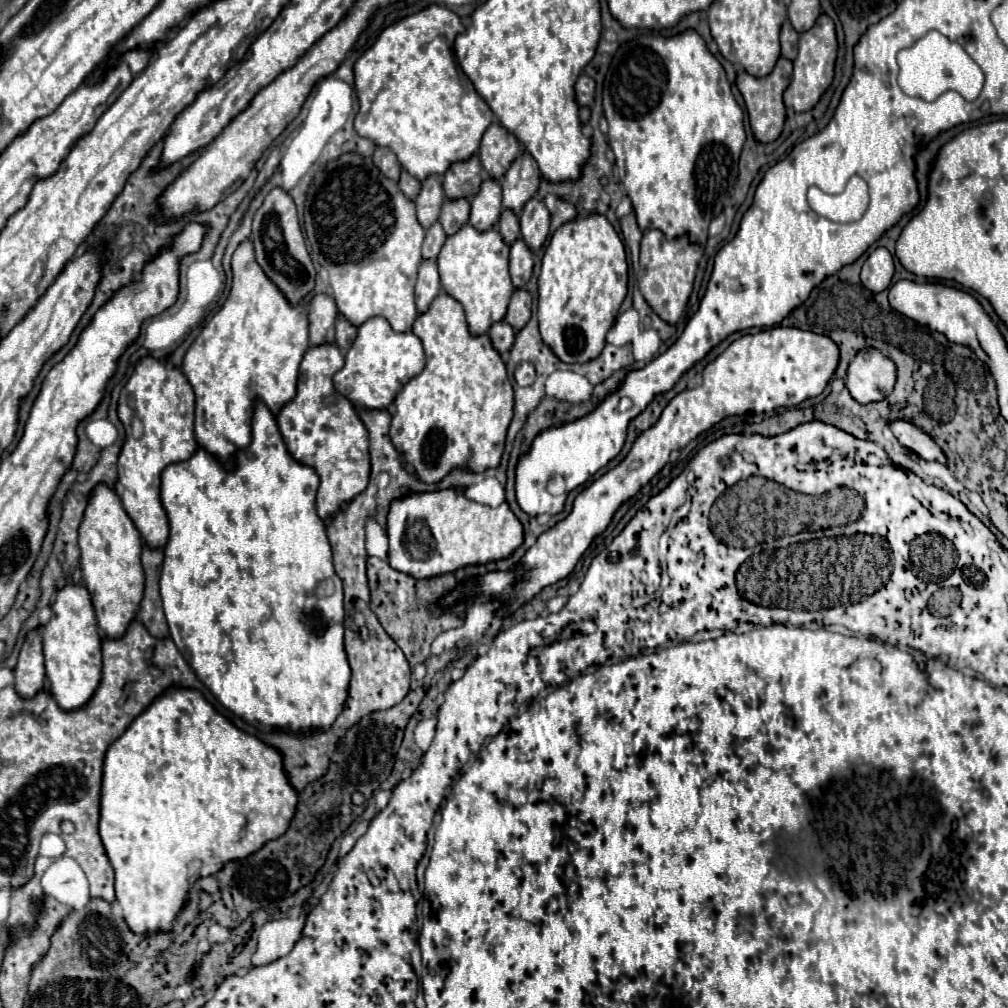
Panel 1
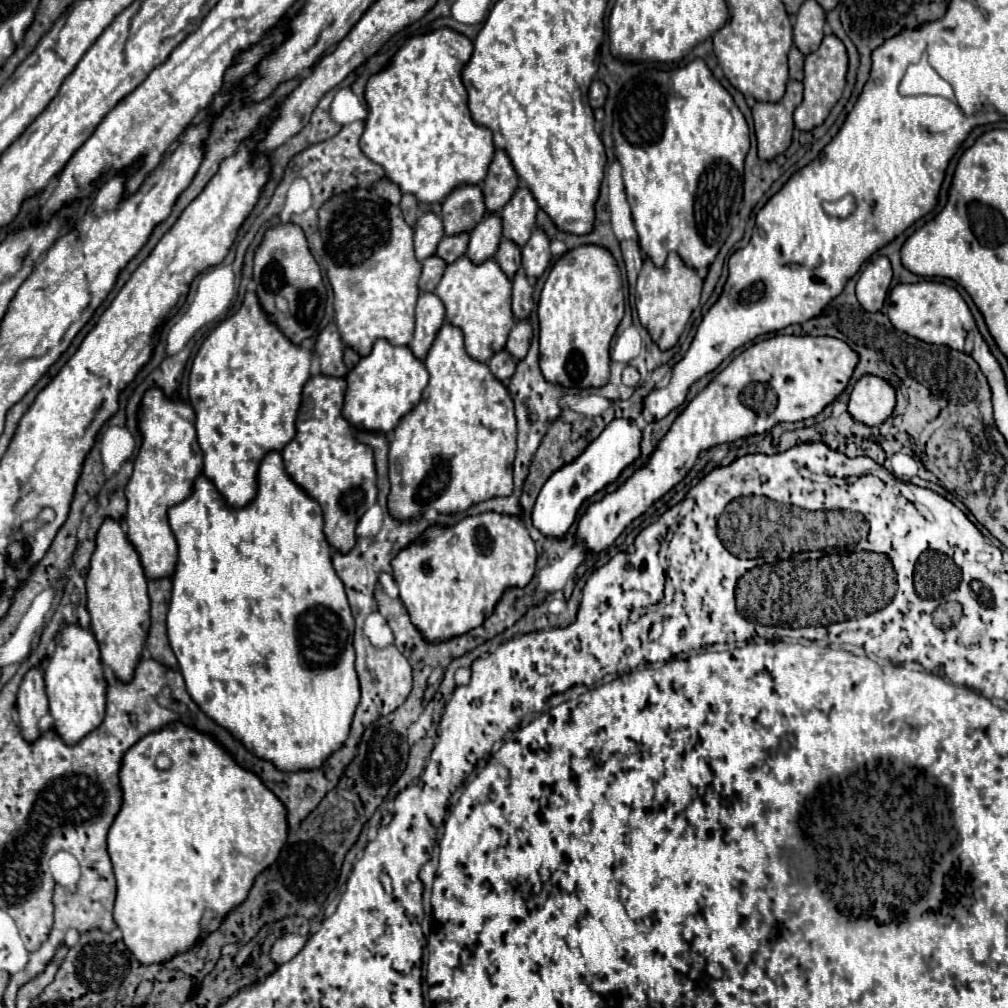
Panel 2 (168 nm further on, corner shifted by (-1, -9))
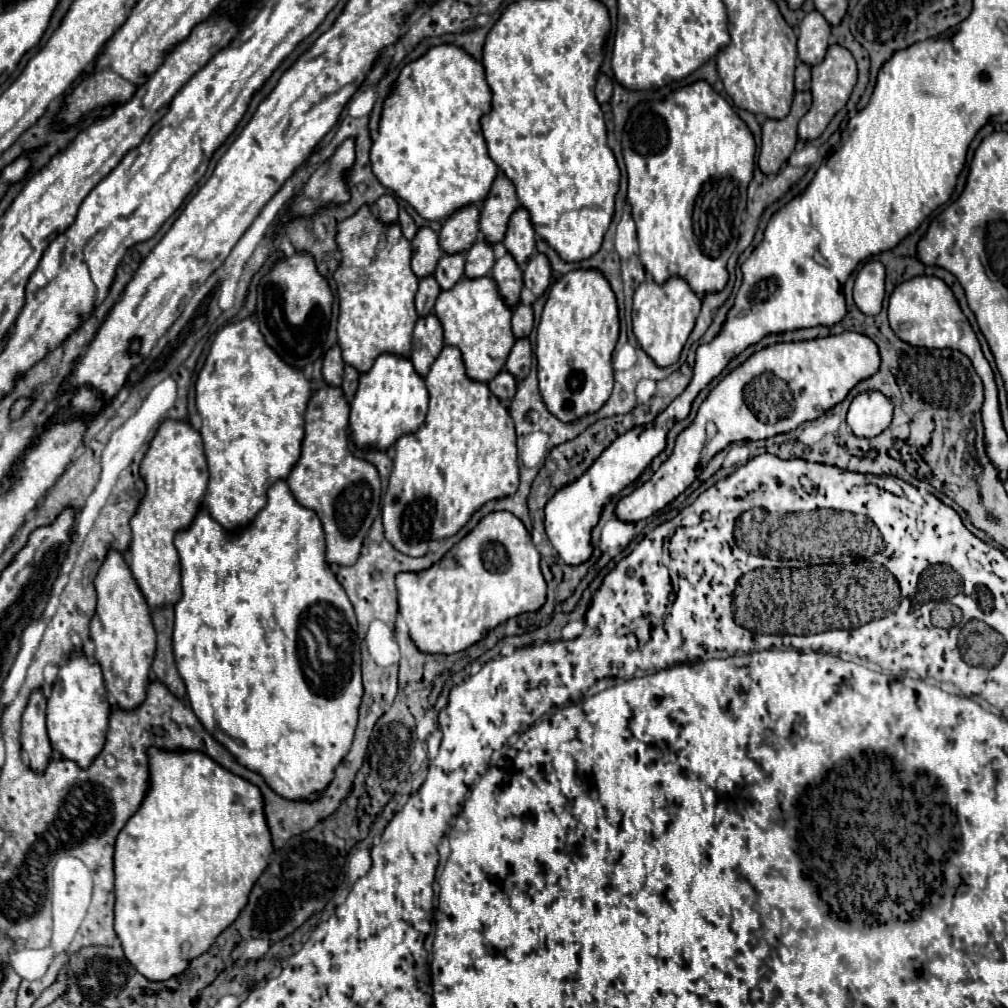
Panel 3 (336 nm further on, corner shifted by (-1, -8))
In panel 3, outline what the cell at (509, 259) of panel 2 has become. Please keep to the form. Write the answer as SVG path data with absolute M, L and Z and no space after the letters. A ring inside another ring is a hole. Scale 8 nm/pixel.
M505 253L501 259L495 261L495 265L491 269L491 277L493 277L497 291L503 297L505 305L513 309L519 303L519 295L521 295L521 289L523 289L521 267L513 261L513 257L509 253Z

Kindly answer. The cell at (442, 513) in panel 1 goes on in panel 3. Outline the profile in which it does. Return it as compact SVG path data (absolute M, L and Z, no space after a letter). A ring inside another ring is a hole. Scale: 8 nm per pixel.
M507 511L489 513L479 525L463 537L437 565L421 573L399 573L397 575L399 613L409 627L411 641L421 653L429 655L451 655L465 651L479 643L491 629L507 619L521 613L539 611L545 603L547 583L539 569L539 551L535 549L529 531L515 515Z

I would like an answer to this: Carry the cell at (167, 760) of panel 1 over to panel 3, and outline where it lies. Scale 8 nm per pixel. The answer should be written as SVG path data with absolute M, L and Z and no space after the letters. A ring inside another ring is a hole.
M149 751L149 769L151 769L151 789L141 805L141 809L127 821L127 825L121 829L117 843L115 843L115 933L123 945L125 959L149 981L167 981L187 969L191 959L203 955L211 943L217 939L217 935L227 929L239 915L239 911L247 905L247 897L257 881L257 877L267 867L267 859L273 851L273 845L269 841L269 827L265 825L265 813L261 813L261 793L257 793L255 785L249 785L249 781L241 781L241 777L233 775L227 769L221 769L211 757L205 757L205 753L193 753L193 751Z

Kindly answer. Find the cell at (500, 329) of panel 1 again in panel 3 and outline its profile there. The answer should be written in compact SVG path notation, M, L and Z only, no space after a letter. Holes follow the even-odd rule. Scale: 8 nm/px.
M501 371L495 379L491 379L489 383L489 389L491 393L503 401L503 403L509 403L513 397L515 397L515 391L517 391L517 381L513 375L509 375L507 371Z

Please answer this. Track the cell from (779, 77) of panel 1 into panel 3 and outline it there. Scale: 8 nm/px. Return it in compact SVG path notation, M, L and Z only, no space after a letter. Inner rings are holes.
M795 93L791 113L781 119L767 119L763 123L763 141L759 153L759 169L765 175L775 175L787 163L789 155L797 143L797 125L799 119L809 111L811 95L809 93Z

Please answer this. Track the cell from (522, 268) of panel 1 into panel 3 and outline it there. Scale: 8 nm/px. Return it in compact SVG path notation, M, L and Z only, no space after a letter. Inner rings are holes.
M519 303L513 309L511 325L513 325L515 339L527 339L529 333L531 333L531 329L533 329L533 309L531 307L525 307L523 303Z

